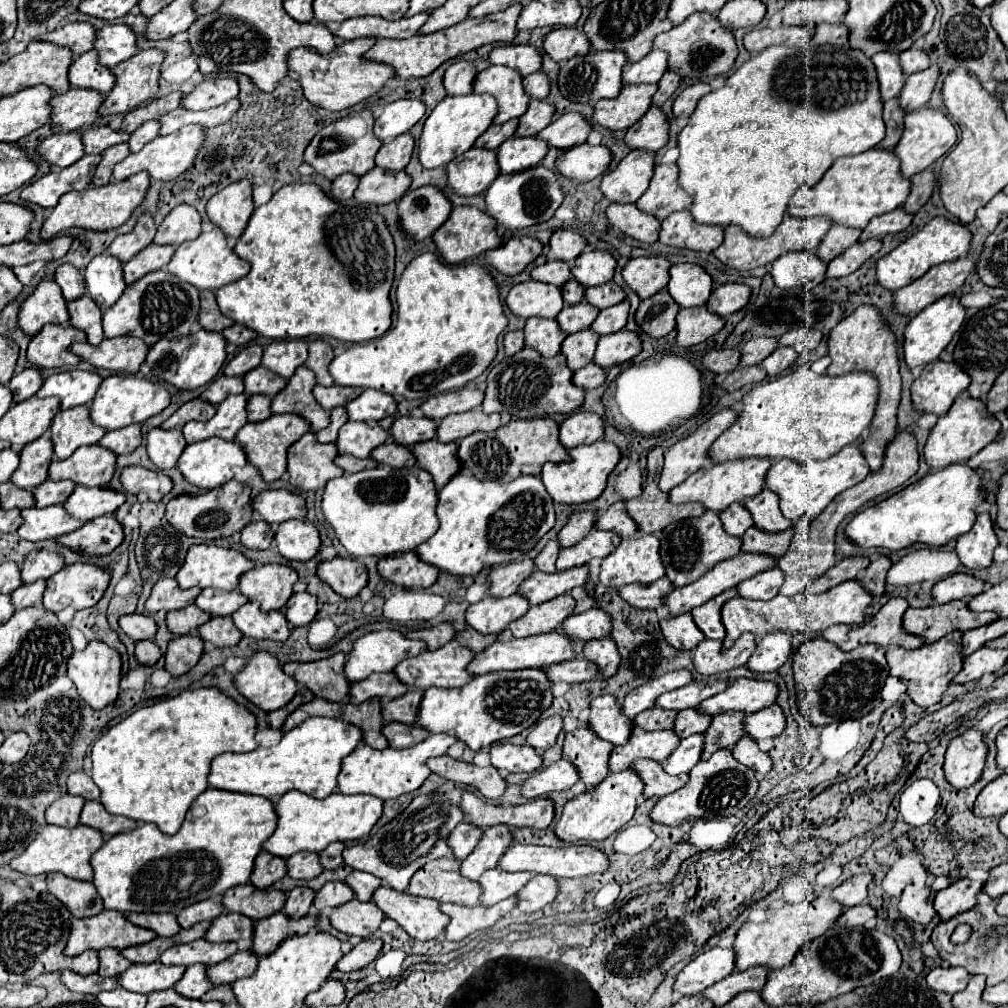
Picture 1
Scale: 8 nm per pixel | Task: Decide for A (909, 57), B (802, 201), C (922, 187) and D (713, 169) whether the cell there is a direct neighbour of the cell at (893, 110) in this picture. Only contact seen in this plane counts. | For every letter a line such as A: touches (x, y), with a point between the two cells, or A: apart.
A: apart
B: touches (884, 148)
C: apart
D: touches (884, 124)

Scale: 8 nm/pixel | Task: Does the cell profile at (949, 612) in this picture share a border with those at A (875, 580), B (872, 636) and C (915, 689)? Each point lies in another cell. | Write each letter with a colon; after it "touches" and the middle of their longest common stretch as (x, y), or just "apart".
A: apart
B: touches (906, 630)
C: touches (943, 636)

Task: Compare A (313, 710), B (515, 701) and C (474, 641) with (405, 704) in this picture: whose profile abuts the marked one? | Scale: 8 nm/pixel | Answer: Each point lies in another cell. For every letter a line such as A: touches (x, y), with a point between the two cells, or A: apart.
A: touches (380, 712)
B: touches (418, 706)
C: apart

